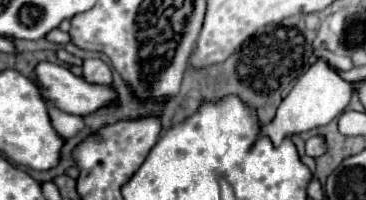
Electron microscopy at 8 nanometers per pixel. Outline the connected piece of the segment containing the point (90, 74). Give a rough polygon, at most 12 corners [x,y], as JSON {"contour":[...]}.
{"contour":[[99,58],[83,62],[83,76],[91,84],[113,82],[111,68]]}

